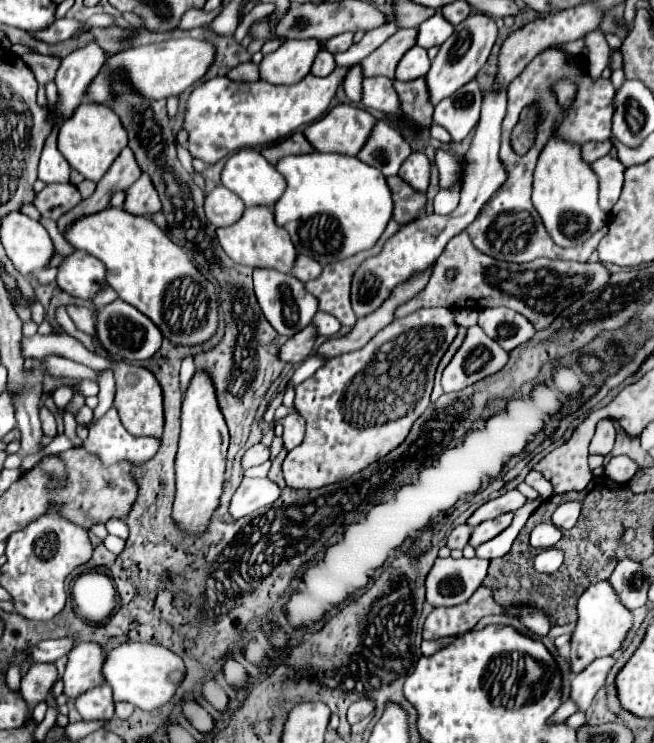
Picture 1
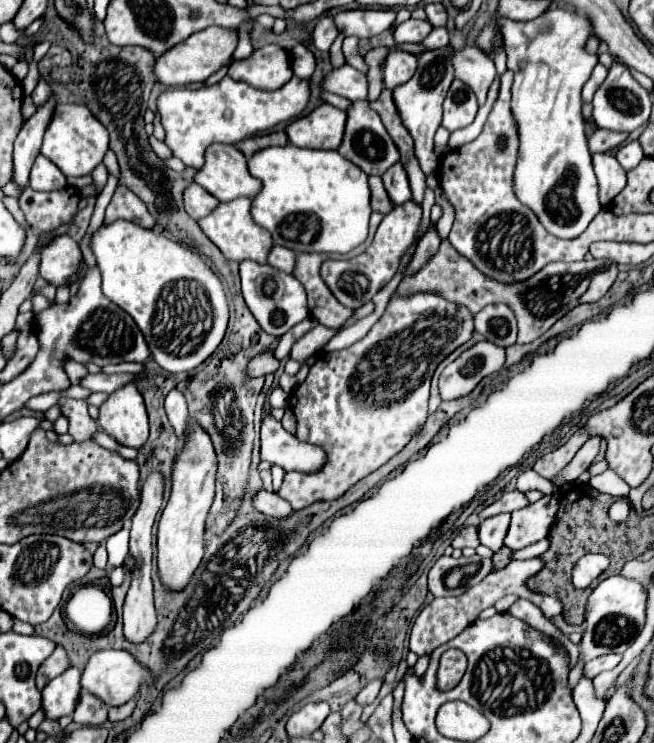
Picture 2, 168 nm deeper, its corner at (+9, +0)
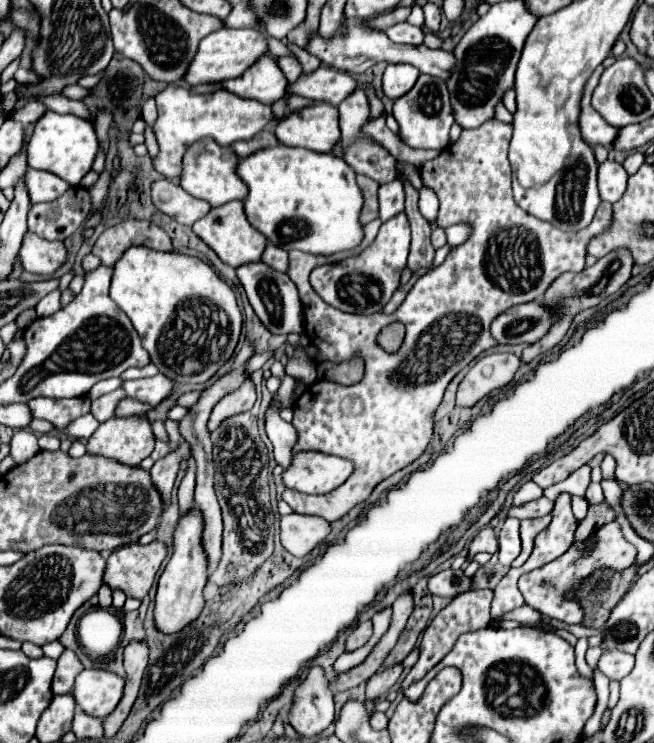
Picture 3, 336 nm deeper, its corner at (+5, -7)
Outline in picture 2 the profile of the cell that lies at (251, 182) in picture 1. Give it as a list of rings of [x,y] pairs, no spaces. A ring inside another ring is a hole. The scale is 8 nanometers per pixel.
[[[224,143],[208,147],[206,163],[194,181],[218,201],[234,201],[238,197],[254,199],[254,195],[258,195],[262,189],[262,181],[248,173],[244,153],[238,147]]]

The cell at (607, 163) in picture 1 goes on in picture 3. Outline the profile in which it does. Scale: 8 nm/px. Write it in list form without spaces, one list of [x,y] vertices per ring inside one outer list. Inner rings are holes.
[[[602,162],[598,166],[598,190],[600,190],[600,198],[614,204],[616,200],[620,200],[620,196],[626,190],[626,180],[628,174],[624,170],[622,164],[618,162]]]

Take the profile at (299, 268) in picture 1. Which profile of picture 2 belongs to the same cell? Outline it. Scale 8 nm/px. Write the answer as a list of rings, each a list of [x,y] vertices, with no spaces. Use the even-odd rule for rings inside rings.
[[[274,245],[272,253],[268,255],[268,265],[276,267],[276,269],[280,269],[284,273],[292,273],[294,267],[296,267],[296,253],[292,253],[290,249]]]

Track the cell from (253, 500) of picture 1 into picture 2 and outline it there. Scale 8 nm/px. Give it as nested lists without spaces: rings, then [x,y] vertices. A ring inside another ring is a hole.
[[[260,489],[254,497],[252,497],[252,503],[254,503],[254,509],[260,511],[260,513],[266,513],[266,515],[272,515],[276,519],[282,519],[282,517],[288,517],[294,509],[288,505],[288,501],[284,501],[282,497],[278,497],[274,491],[266,491],[266,489]]]

